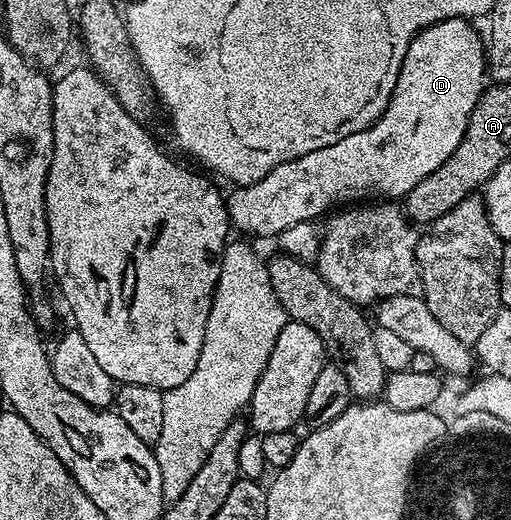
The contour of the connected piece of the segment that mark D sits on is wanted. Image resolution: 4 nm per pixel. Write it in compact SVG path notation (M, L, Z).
M448 18L419 31L402 60L396 90L380 119L370 128L354 132L354 136L346 136L346 140L338 140L338 144L330 144L326 148L306 152L306 156L298 156L286 164L278 164L278 168L262 176L260 182L233 189L233 194L229 193L226 198L229 223L244 234L275 239L286 232L286 228L319 219L319 214L327 215L341 204L380 200L385 196L392 200L403 199L414 188L414 184L438 172L438 168L442 168L442 164L454 156L454 148L462 144L470 112L474 112L486 89L486 42L483 37L480 39L476 35L472 26L475 25L469 19Z

